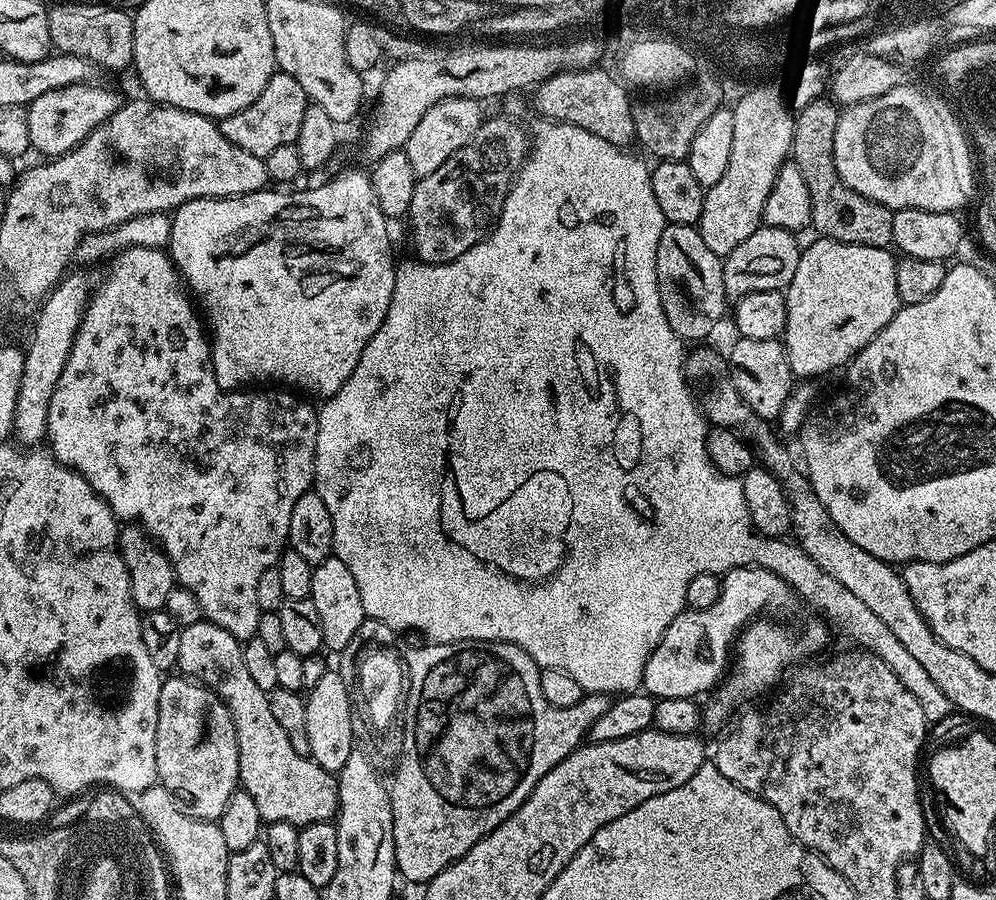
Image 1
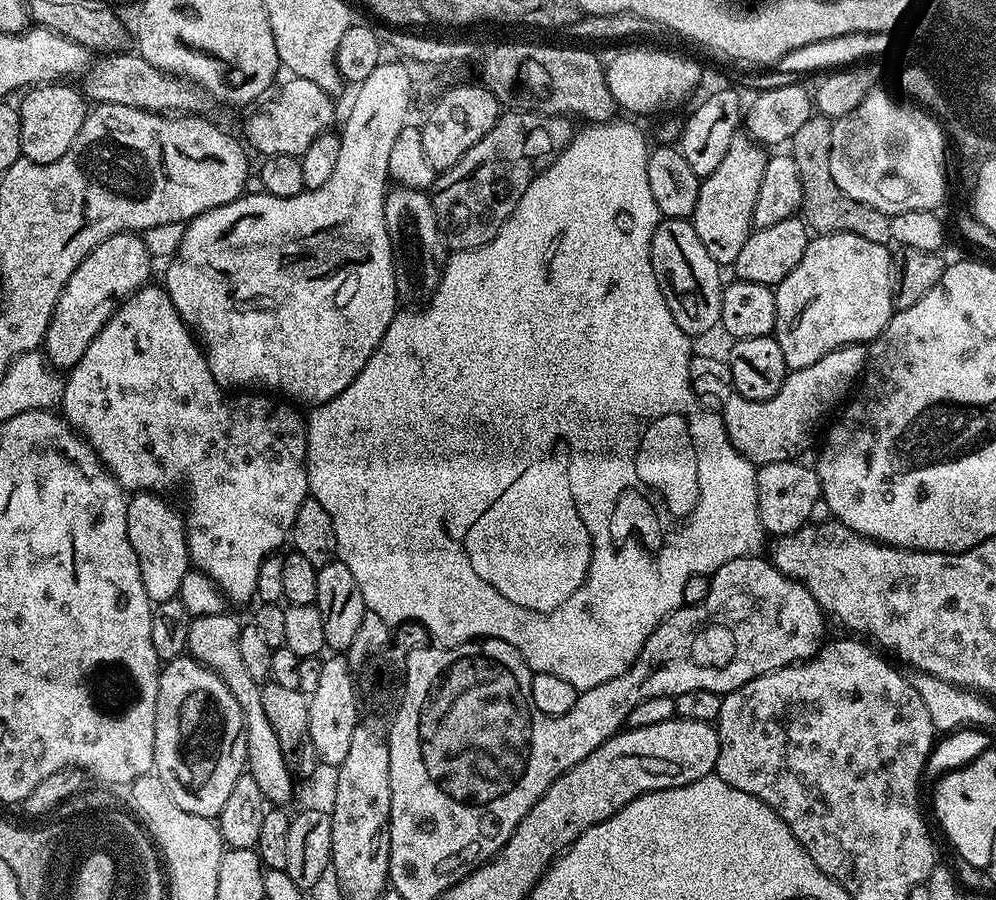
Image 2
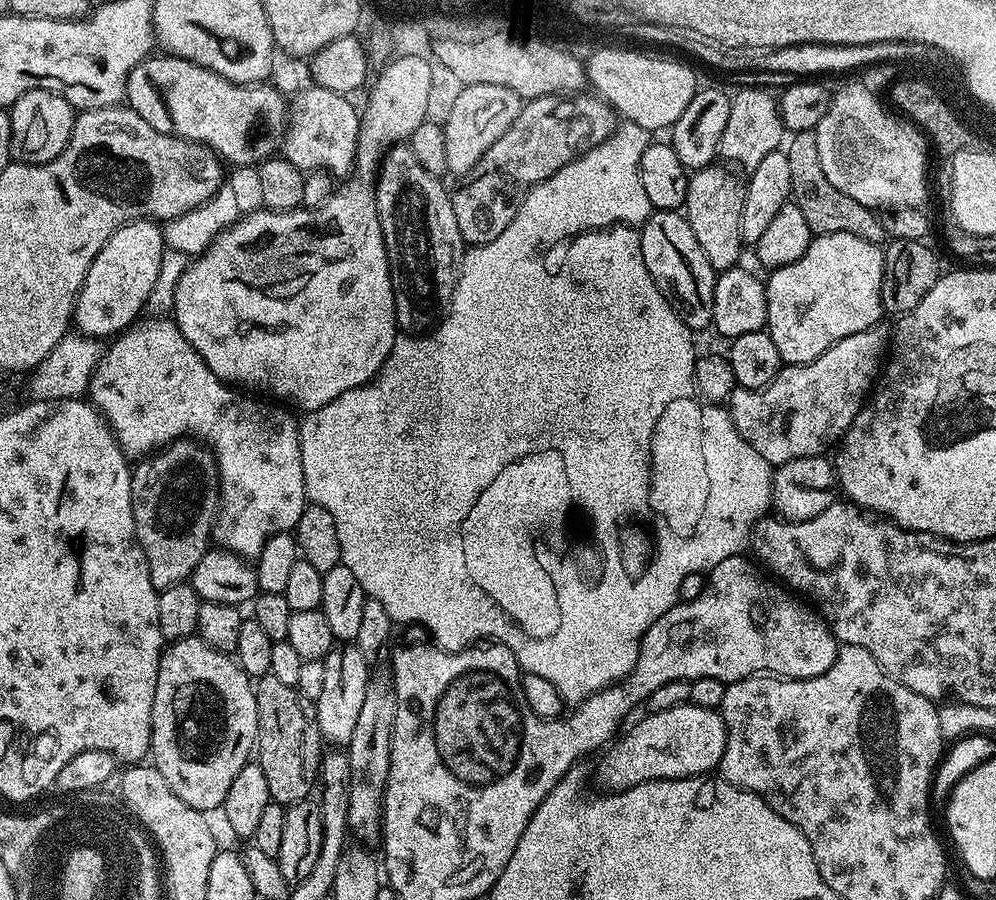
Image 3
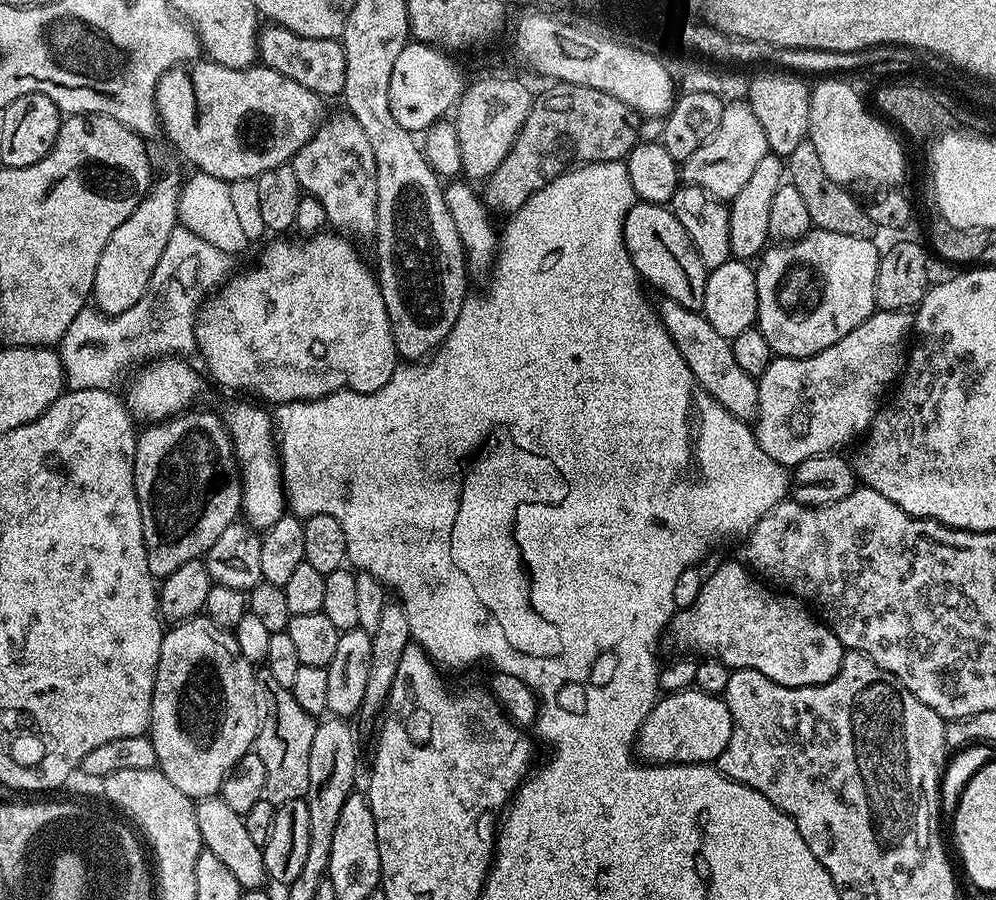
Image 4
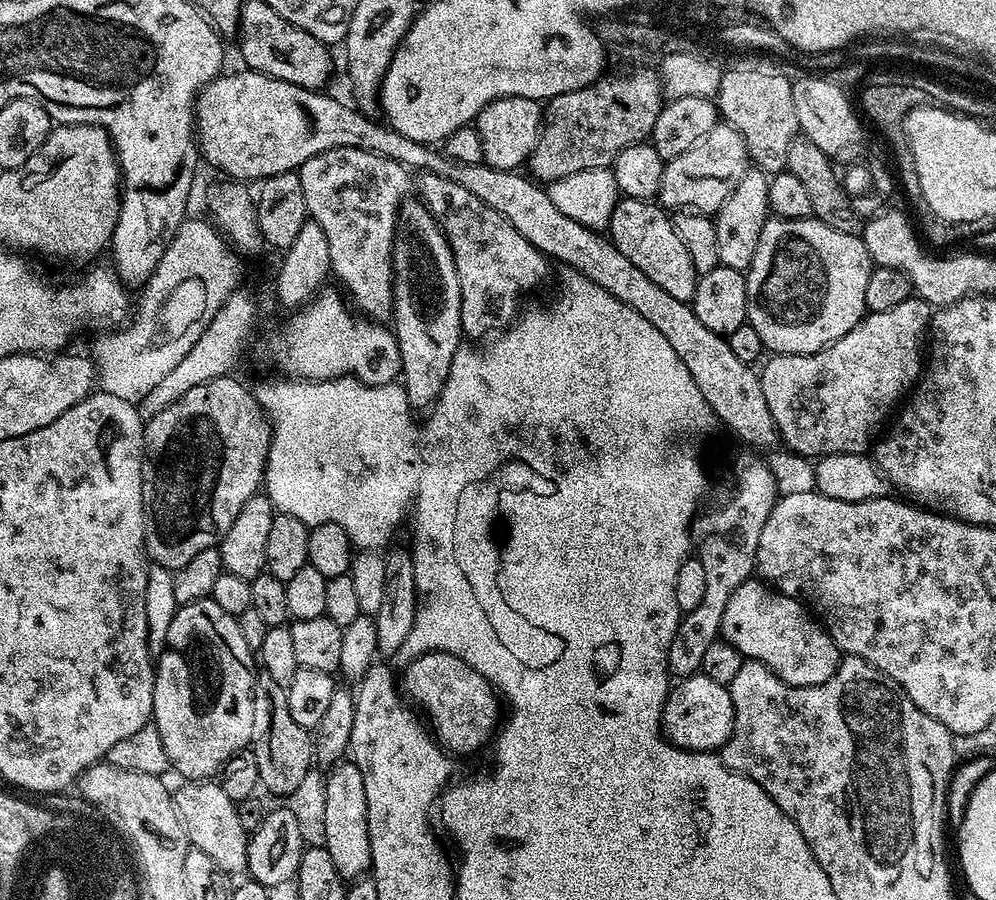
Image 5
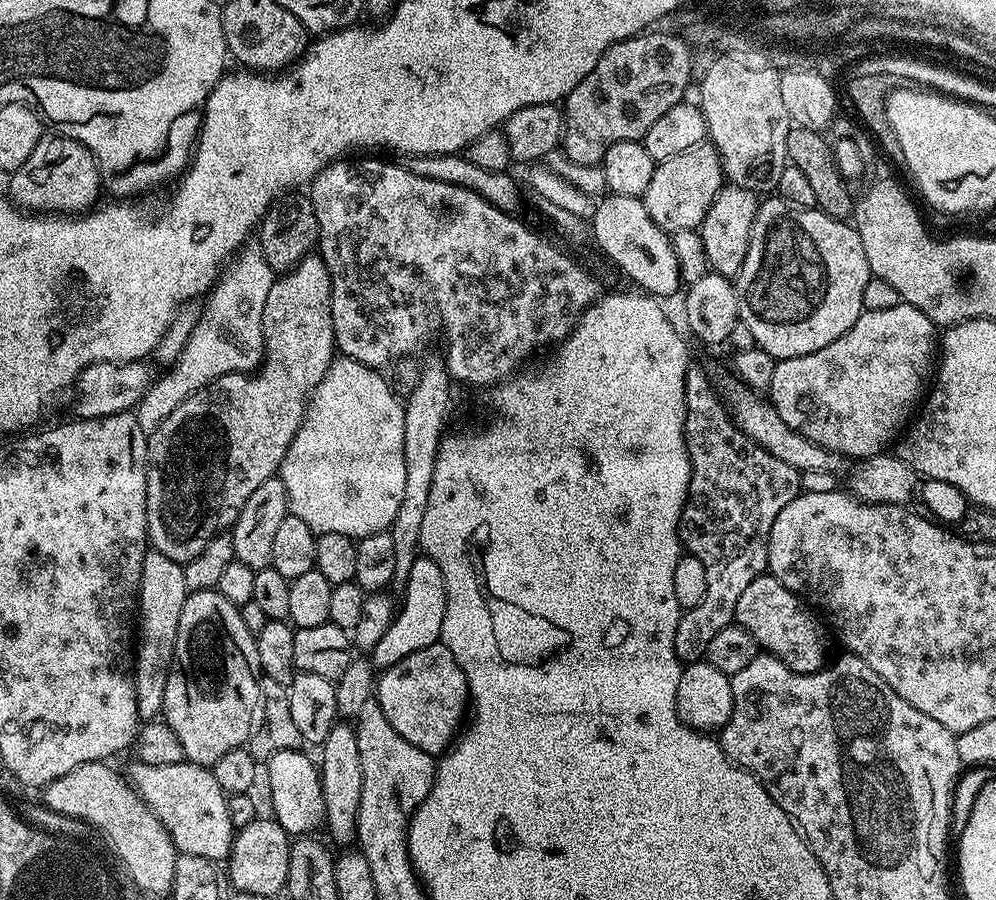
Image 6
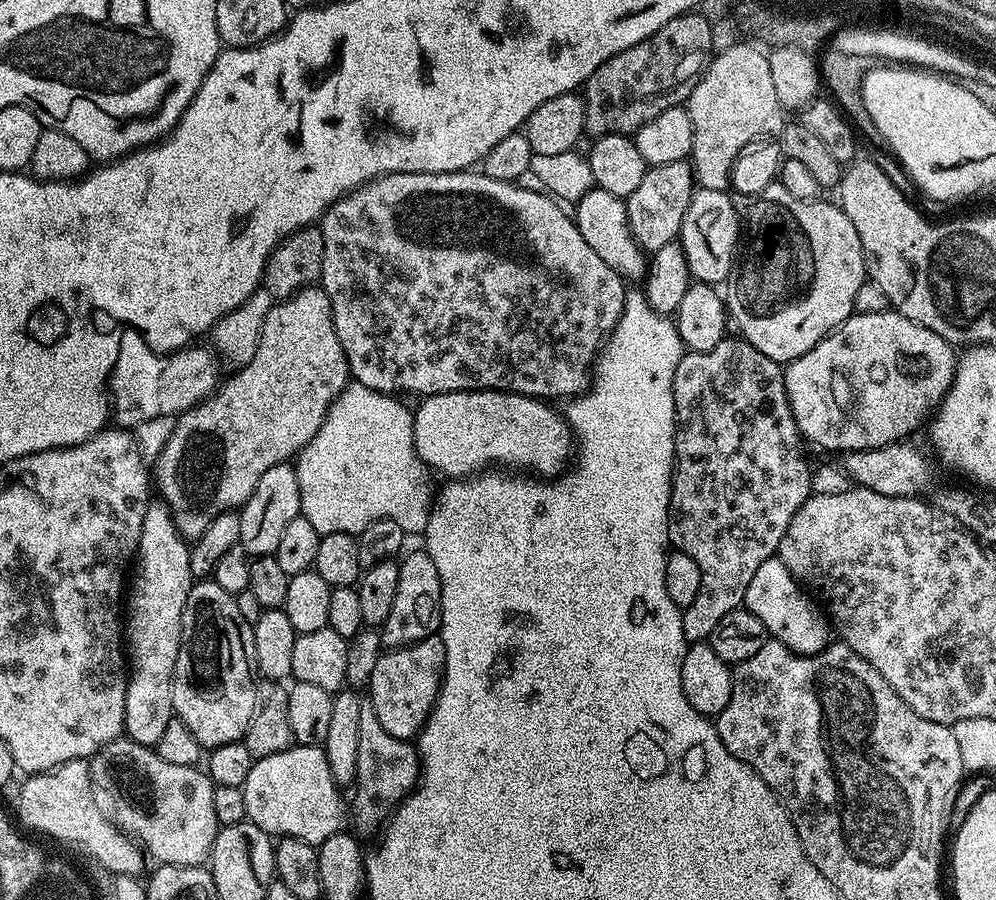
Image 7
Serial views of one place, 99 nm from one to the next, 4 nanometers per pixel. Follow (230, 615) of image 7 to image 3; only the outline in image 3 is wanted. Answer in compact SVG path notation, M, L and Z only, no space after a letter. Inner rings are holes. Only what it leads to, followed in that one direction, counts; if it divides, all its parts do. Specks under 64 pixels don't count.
M199 634L173 640L160 654L158 682L154 690L152 711L152 746L150 760L162 778L190 807L212 814L230 794L230 785L238 778L238 770L250 762L258 744L258 706L253 681L240 669L229 653L219 652Z

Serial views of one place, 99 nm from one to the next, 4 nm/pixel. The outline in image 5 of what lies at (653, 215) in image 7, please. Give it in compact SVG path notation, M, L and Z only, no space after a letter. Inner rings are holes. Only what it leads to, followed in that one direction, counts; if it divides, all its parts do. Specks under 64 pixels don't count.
M717 122L706 139L664 165L659 203L668 210L693 210L715 215L750 166L748 148L727 122Z

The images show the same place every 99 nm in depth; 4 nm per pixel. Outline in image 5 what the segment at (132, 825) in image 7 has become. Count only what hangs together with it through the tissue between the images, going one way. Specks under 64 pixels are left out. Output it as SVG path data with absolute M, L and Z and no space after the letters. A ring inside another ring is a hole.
M184 782L181 785L180 789L175 789L174 799L189 845L210 854L223 872L247 873L250 833L242 830L242 822L238 822L237 801L226 798L226 790L222 790L216 782Z

